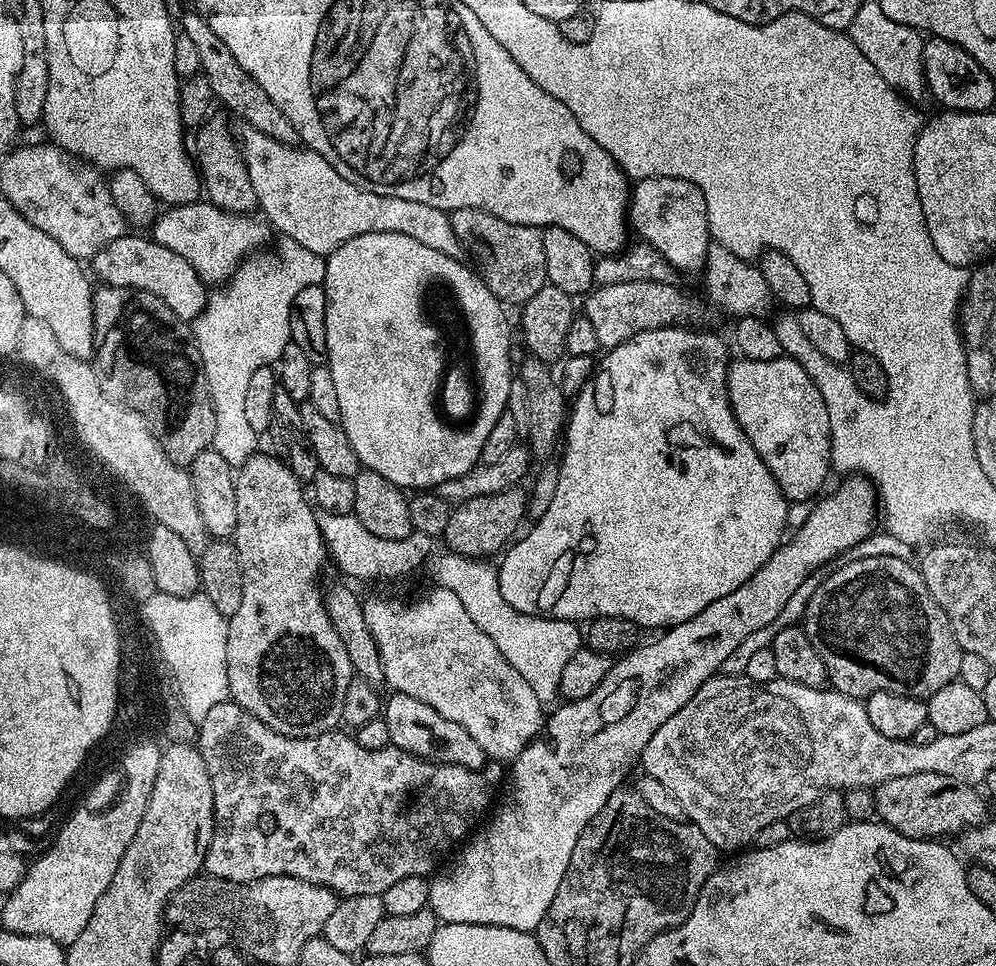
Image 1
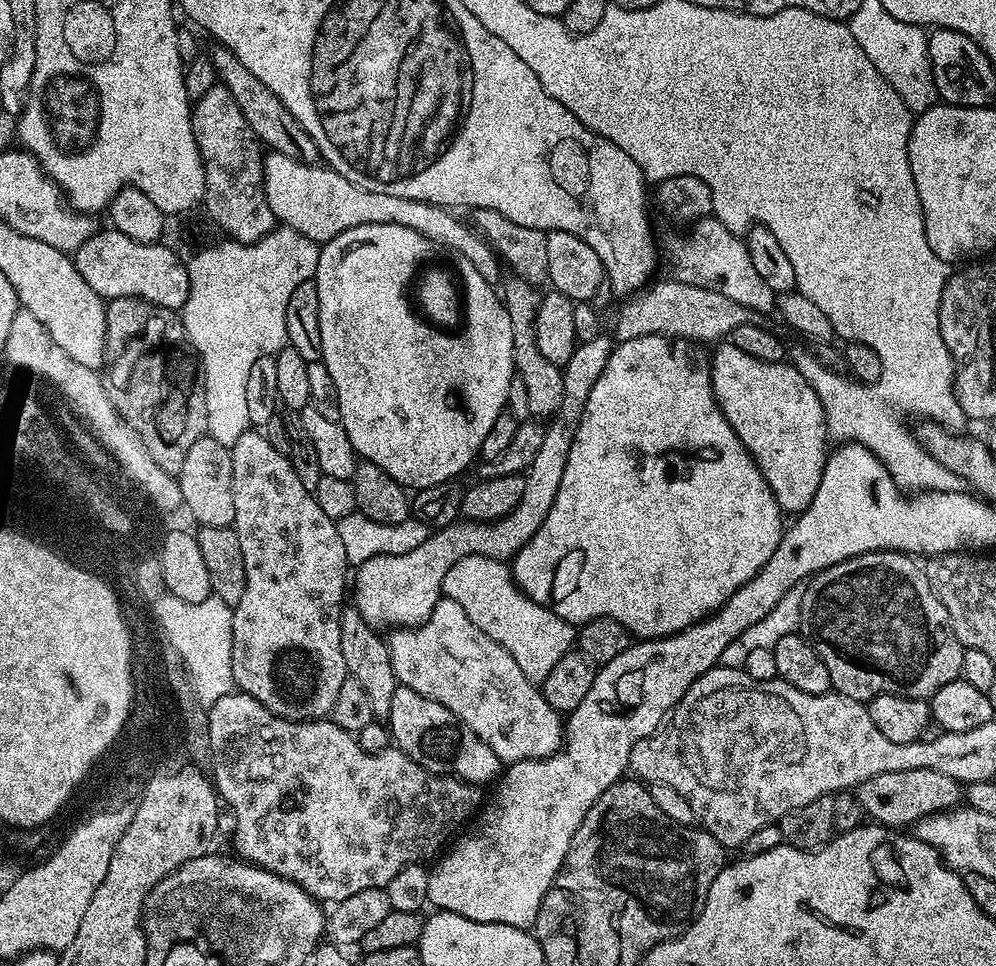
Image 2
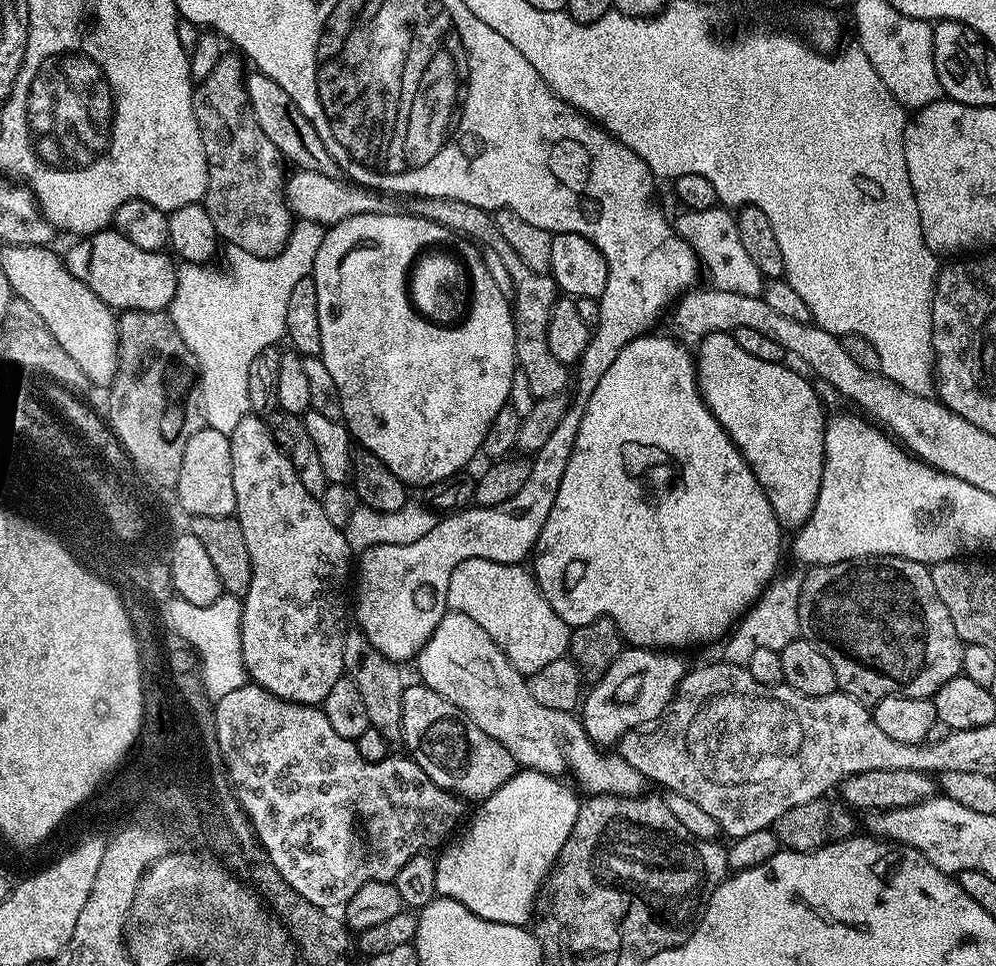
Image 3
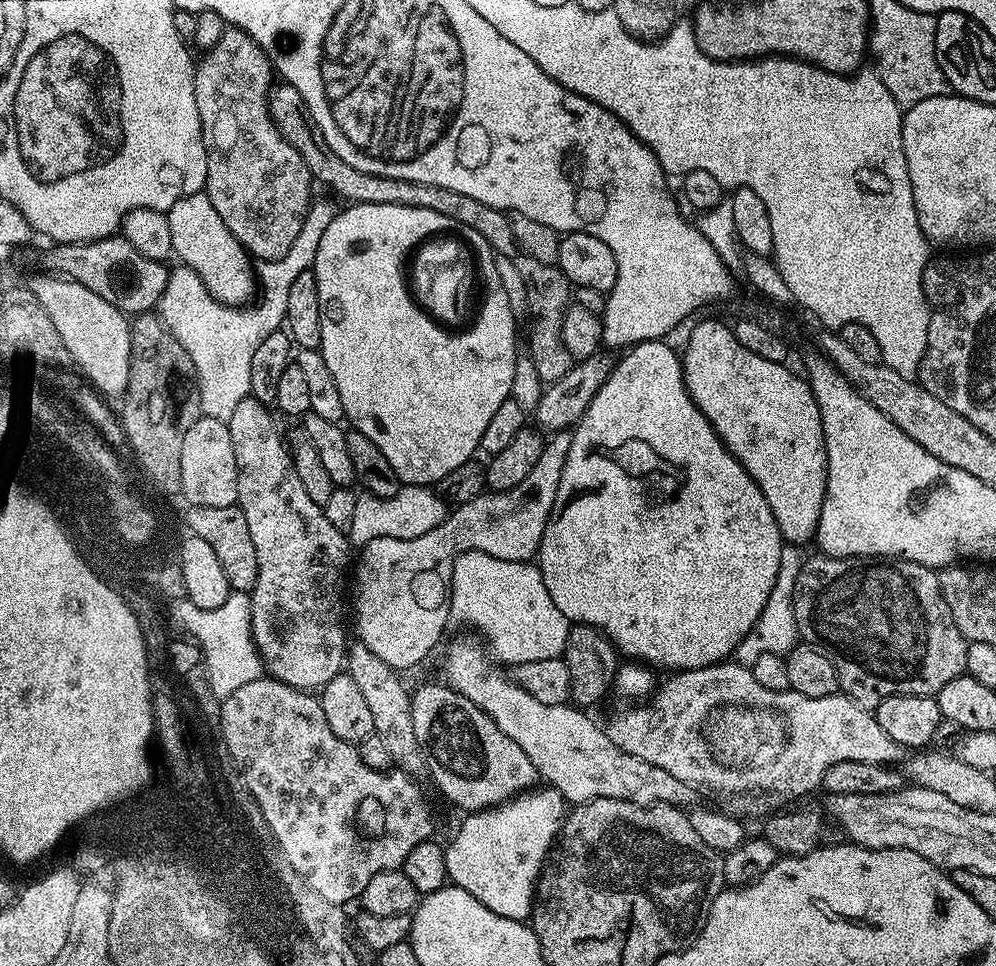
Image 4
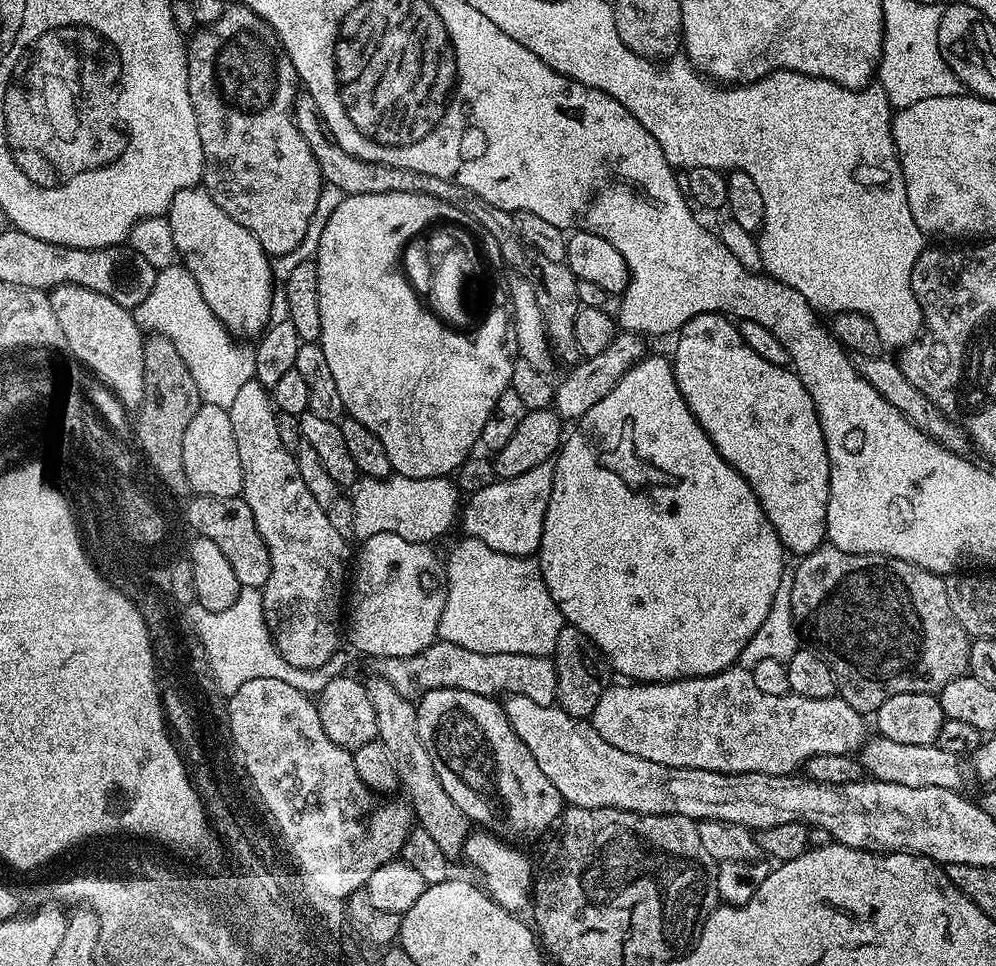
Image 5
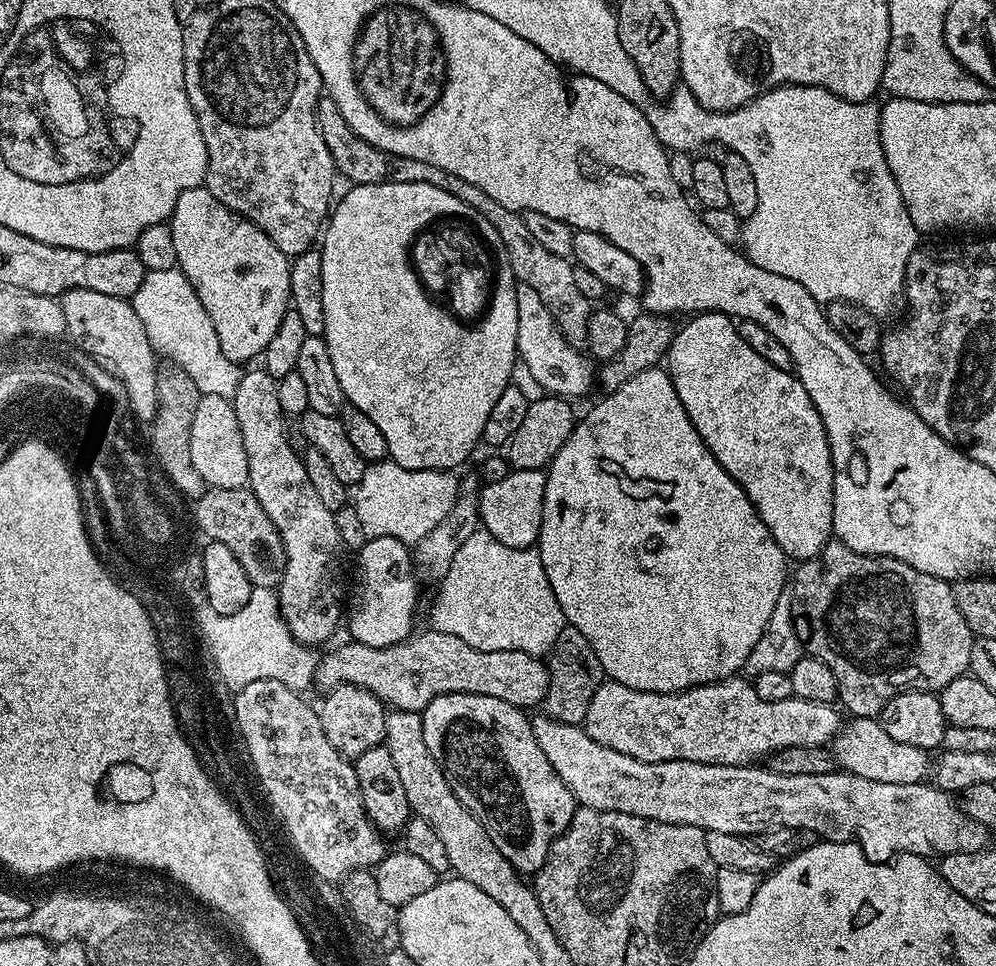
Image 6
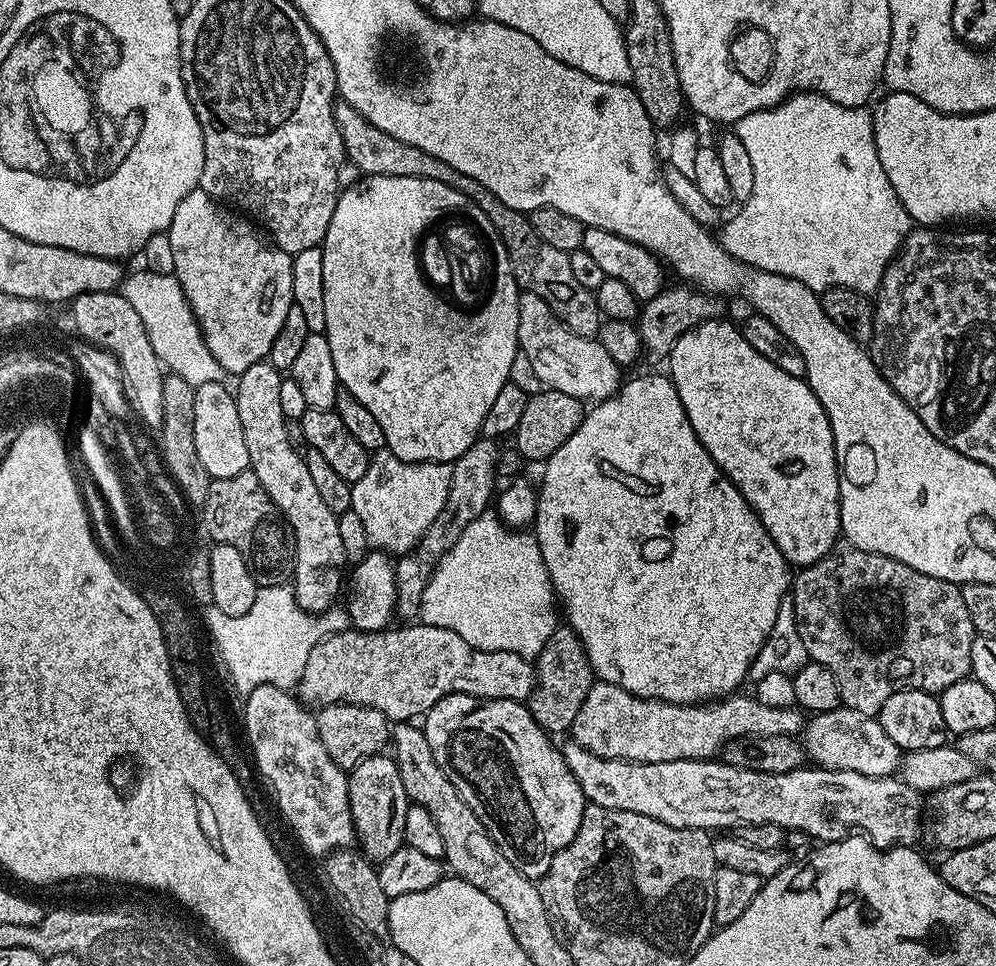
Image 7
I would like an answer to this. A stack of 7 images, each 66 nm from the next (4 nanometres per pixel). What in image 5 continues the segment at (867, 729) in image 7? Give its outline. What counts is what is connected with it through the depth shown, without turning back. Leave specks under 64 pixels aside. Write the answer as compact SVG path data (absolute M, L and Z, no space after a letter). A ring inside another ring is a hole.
M879 734L873 737L873 740L872 737L865 739L858 752L858 759L871 779L894 782L898 786L938 786L955 792L963 789L966 764L961 757L947 753L937 744L906 746L903 742L890 742L890 738Z

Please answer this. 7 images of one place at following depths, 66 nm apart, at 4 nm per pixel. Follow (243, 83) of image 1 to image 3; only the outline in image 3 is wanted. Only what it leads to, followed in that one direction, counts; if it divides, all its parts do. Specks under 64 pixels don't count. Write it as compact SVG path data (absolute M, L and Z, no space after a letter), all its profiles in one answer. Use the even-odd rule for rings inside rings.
M252 70L247 73L244 85L248 91L248 104L252 108L262 134L266 134L270 142L274 142L281 157L289 165L296 164L292 166L305 172L317 172L327 176L337 175L338 169L334 158L330 150L326 150L322 138L318 138L318 130L310 126L310 118L306 118L306 114L302 114L302 110L294 106L294 98L290 98L290 94L286 94L286 90L282 90L278 82L274 82L274 78Z

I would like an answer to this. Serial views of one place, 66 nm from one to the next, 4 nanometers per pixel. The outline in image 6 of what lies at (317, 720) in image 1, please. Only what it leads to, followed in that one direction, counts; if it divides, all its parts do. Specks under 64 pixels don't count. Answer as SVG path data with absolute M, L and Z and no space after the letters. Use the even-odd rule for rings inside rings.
M252 366L252 368L243 373L238 382L238 390L230 397L232 401L232 409L238 418L238 430L242 430L242 446L246 450L246 466L248 467L247 487L254 494L254 498L258 498L258 502L262 506L262 510L266 514L266 518L270 518L270 522L275 526L280 540L284 543L284 572L280 575L280 583L278 585L278 597L280 606L280 616L289 628L290 634L300 644L307 646L319 646L323 640L328 640L336 632L336 627L342 624L342 601L346 596L346 572L344 576L344 555L346 549L342 538L338 534L338 526L336 525L335 515L326 510L326 506L322 506L322 501L318 499L318 494L314 490L314 485L310 482L310 478L306 478L306 466L304 465L302 456L290 450L289 444L286 442L285 436L282 434L282 422L285 418L282 406L278 406L278 386L276 381L269 372L265 372L263 367Z

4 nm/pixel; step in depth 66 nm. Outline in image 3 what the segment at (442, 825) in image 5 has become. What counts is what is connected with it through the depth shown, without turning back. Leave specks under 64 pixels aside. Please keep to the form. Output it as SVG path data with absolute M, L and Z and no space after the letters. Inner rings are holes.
M359 630L345 631L342 658L346 675L362 693L369 725L378 730L382 738L390 742L399 741L402 737L402 694L406 687L406 679L404 680L403 674L400 673L401 665L386 658L386 654L379 652L374 642L370 642L370 638L366 638L366 634Z

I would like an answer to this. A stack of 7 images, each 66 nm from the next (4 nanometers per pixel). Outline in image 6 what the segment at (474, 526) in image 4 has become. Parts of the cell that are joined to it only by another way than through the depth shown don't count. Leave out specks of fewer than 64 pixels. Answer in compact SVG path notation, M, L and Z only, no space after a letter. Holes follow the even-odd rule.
M539 468L509 472L506 478L479 489L480 522L483 531L490 533L502 546L530 548L539 541L542 526L542 502L546 494L547 471ZM373 536L365 539L364 545L355 553L356 573L350 576L350 591L346 596L346 628L357 644L374 646L394 646L413 635L412 623L416 620L416 587L418 581L412 567L412 554L409 545L398 538Z

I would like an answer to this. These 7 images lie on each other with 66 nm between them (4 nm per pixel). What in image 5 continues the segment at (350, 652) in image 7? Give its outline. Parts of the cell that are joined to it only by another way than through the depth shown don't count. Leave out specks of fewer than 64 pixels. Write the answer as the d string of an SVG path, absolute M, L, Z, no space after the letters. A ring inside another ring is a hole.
M437 639L426 650L406 658L379 658L375 661L375 671L398 694L415 701L435 688L461 688L470 694L495 697L496 692L504 692L505 697L525 696L538 706L553 706L558 694L558 674L556 661L552 656L534 654L478 654L462 646Z

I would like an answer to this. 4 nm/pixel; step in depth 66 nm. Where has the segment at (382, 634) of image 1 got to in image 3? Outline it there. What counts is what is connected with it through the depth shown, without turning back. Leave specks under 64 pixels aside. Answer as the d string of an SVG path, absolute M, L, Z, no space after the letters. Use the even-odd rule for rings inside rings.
M445 612L434 634L414 657L415 664L416 672L420 675L417 676L419 683L442 694L442 698L454 702L454 706L458 706L458 710L465 712L478 727L486 730L486 734L490 734L494 742L506 746L506 750L510 750L521 769L544 772L548 776L560 776L565 774L564 772L572 771L571 779L581 789L584 787L585 793L594 796L639 796L645 791L645 776L634 770L634 766L630 766L630 762L626 762L618 754L607 756L604 753L607 751L602 750L601 745L589 738L583 723L573 713L550 710L550 706L542 706L542 702L538 702L538 698L530 694L525 676L509 662L506 654L494 642L494 638L490 638L490 634L486 634L486 630L482 630L482 626L474 622L474 618L461 612Z

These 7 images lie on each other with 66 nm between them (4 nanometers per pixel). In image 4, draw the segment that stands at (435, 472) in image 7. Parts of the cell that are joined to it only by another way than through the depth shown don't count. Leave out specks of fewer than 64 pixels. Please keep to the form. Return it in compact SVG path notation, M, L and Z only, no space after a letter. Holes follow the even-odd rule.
M419 484L402 486L390 498L360 494L354 510L354 522L350 522L350 530L346 535L356 546L363 546L374 538L419 538L426 534L426 530L434 530L434 526L442 524L449 511L449 505L439 491Z

